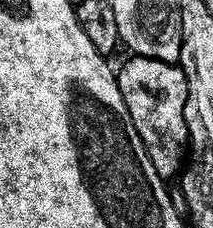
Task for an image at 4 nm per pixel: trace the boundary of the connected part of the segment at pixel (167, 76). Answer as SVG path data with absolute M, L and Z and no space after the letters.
M135 55L127 60L116 71L120 97L124 97L128 117L132 117L136 133L140 133L140 141L144 141L152 169L156 169L161 179L170 181L174 174L175 178L183 170L190 142L190 130L186 124L186 74L178 63L156 61L143 55Z

